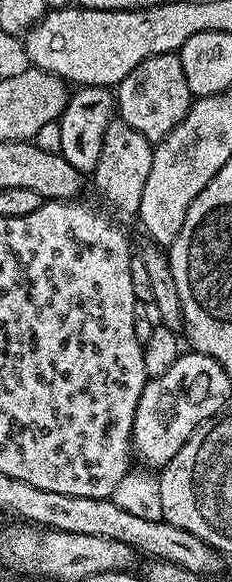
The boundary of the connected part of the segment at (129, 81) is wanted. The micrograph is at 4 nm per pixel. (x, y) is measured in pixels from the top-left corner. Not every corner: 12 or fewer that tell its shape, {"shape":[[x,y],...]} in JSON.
{"shape":[[177,53],[150,56],[116,85],[121,123],[151,142],[192,97]]}

